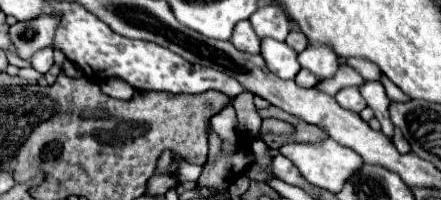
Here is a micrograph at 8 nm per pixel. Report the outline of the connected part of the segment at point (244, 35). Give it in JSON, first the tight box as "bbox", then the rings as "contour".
{"bbox":[230,21,260,55],"contour":[[[240,21],[236,25],[236,31],[230,39],[232,43],[236,43],[236,47],[240,47],[240,51],[248,51],[252,55],[258,55],[260,53],[260,37],[254,33],[250,21]]]}

